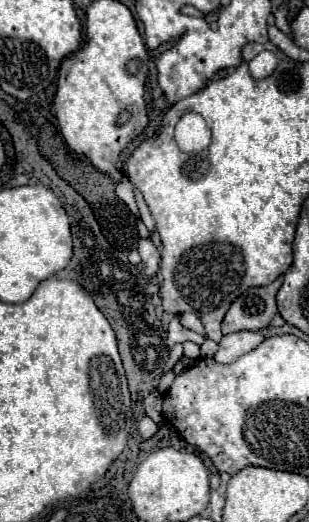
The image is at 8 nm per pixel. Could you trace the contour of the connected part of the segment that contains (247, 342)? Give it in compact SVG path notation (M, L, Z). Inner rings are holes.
M234 332L234 334L228 334L228 336L222 338L220 348L214 354L214 362L232 364L234 360L244 356L246 352L254 350L262 340L264 340L264 336L260 332Z

